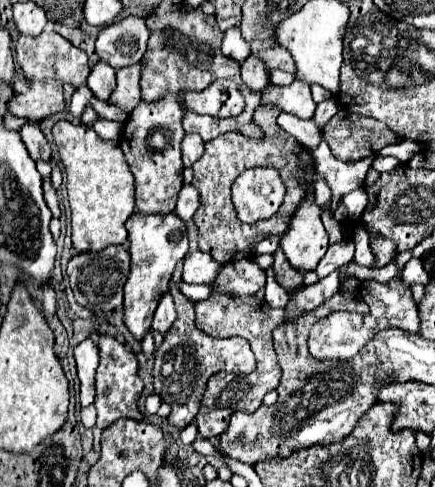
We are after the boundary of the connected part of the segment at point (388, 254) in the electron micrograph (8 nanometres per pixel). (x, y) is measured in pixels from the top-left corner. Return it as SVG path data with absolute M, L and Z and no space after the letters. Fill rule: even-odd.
M376 235L374 239L370 237L370 249L374 253L374 267L376 269L386 267L390 261L394 261L398 257L398 249L394 247L394 241L380 237L380 235Z

